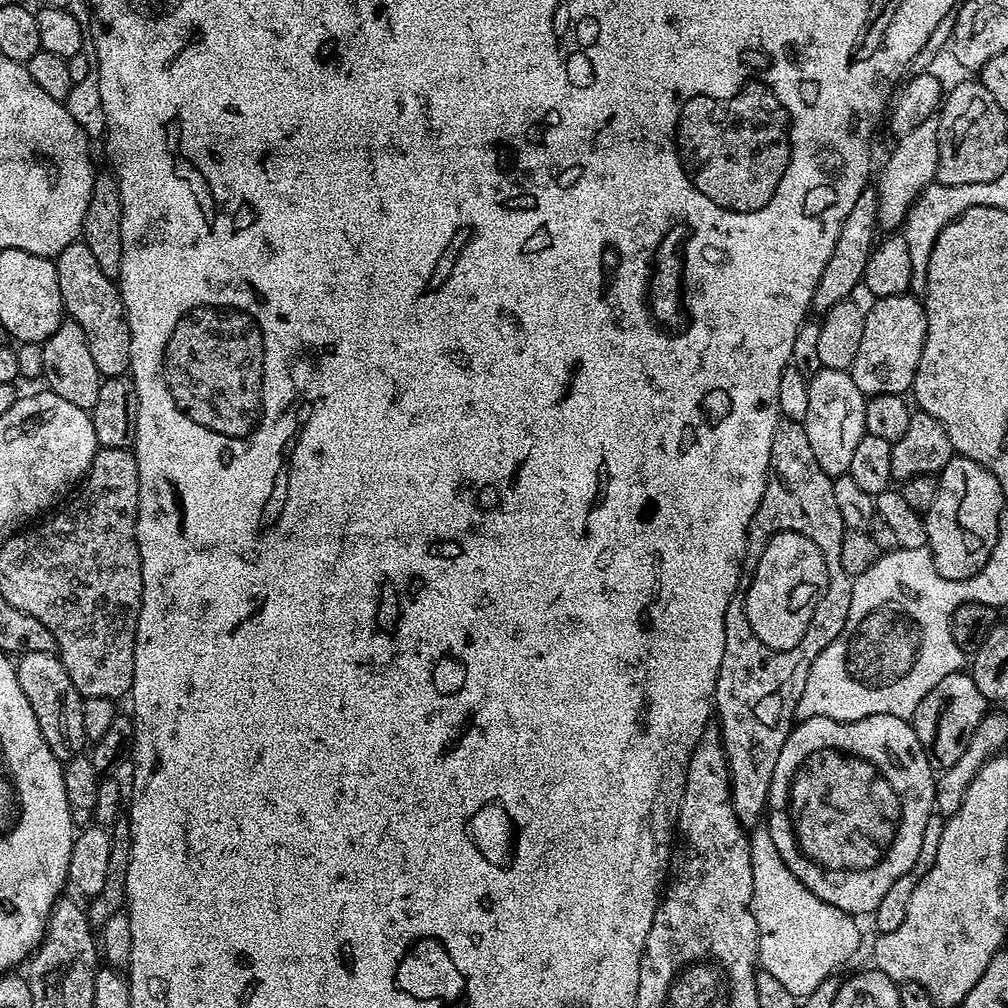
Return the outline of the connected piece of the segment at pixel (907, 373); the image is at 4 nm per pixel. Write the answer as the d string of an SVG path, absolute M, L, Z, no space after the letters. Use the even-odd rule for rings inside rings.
M905 294L902 296L891 296L890 298L882 298L881 300L876 300L873 303L873 308L870 307L865 311L864 314L864 325L862 326L862 343L858 345L858 358L854 358L850 369L850 375L854 386L858 386L858 390L864 393L865 397L877 396L878 394L894 394L899 396L901 394L907 393L911 389L912 383L914 382L914 374L918 370L918 358L922 358L922 346L926 342L926 314L924 313L924 305L921 303L917 297L911 294Z

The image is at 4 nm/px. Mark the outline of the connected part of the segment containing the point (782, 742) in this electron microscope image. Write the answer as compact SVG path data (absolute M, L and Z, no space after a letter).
M737 594L732 597L730 606L726 606L726 646L722 650L722 666L716 679L714 697L714 716L718 721L720 741L724 743L724 753L728 759L728 787L730 799L734 806L734 814L745 826L756 826L761 823L768 807L768 791L774 778L774 766L778 766L778 754L782 754L782 746L786 746L786 738L792 732L797 719L796 707L798 698L802 698L802 690L806 687L806 674L810 674L810 666L838 634L846 626L846 618L850 614L850 595L832 596L825 594L820 604L814 608L812 625L802 635L801 642L793 649L779 652L768 649L752 633L750 622L747 621L745 597Z

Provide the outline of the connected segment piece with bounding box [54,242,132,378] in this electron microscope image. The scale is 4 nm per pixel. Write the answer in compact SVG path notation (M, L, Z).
M83 242L66 246L66 250L54 257L54 263L58 270L58 290L62 290L64 311L81 326L94 358L94 366L98 366L104 378L125 375L132 367L130 326L117 281L102 274L102 266L98 266L90 246Z

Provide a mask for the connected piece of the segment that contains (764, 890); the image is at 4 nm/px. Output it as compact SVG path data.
M753 827L748 845L750 846L750 866L754 874L752 913L760 931L758 938L759 967L765 972L774 974L774 978L778 978L778 982L782 982L782 986L786 986L790 994L798 998L806 997L818 987L818 982L822 982L840 970L836 968L842 967L859 950L860 928L856 925L859 923L847 912L822 902L822 898L806 890L806 886L802 886L802 882L794 878L786 862L782 862L782 854L778 854L778 846L774 846L774 838L770 838L767 827Z

